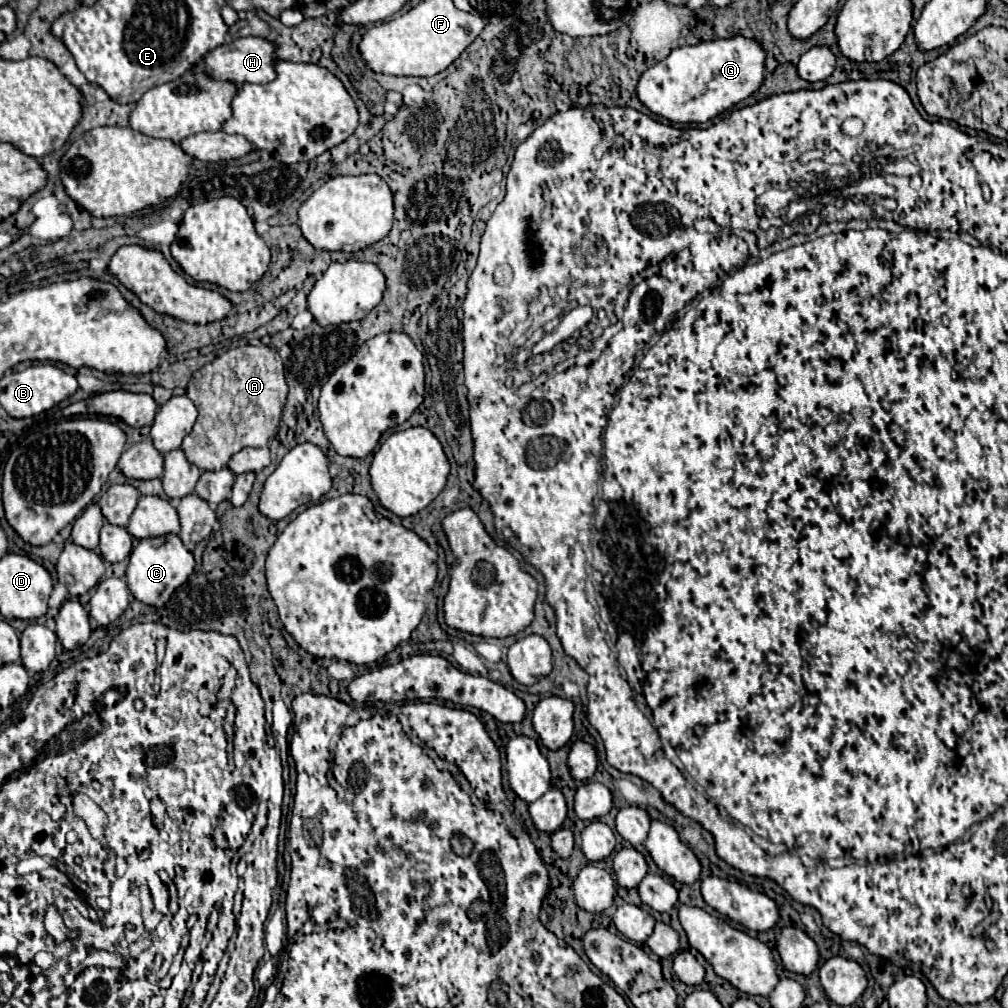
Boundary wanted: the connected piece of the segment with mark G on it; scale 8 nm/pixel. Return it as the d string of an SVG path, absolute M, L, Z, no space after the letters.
M743 35L677 47L669 57L641 75L637 95L653 113L673 123L705 123L761 87L765 55L757 39L747 39Z

